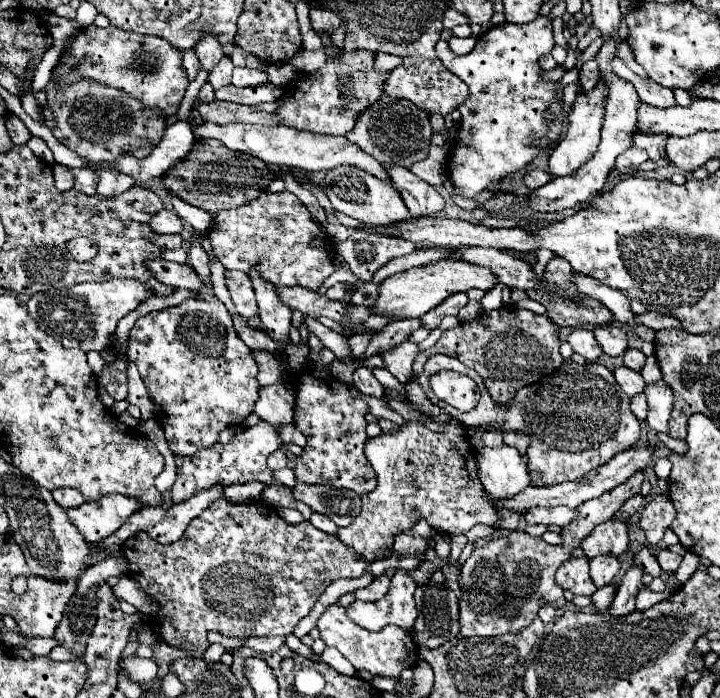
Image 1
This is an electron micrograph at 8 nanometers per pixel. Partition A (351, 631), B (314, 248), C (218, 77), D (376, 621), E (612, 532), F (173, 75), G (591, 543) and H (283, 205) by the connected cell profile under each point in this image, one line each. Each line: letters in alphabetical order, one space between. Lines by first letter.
A
B H
C
D
E G
F

